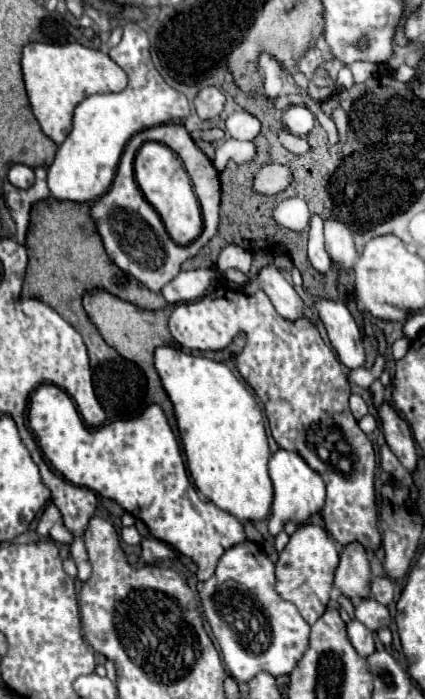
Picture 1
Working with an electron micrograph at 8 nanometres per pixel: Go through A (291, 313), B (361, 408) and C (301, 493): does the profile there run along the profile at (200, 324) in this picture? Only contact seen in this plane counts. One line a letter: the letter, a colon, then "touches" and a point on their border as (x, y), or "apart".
A: touches (276, 309)
B: touches (348, 403)
C: touches (311, 469)

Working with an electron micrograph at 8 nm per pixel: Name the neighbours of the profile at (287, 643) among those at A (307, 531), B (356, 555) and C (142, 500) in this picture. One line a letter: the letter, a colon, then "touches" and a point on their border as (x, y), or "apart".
A: touches (293, 605)
B: apart
C: touches (219, 560)

